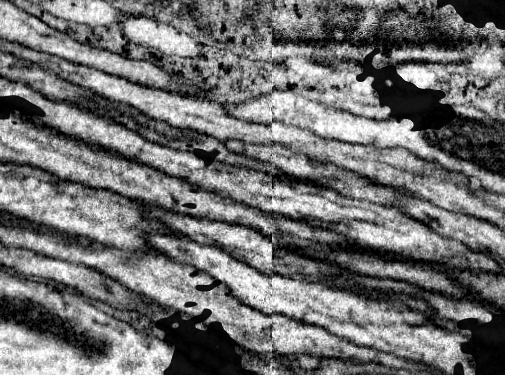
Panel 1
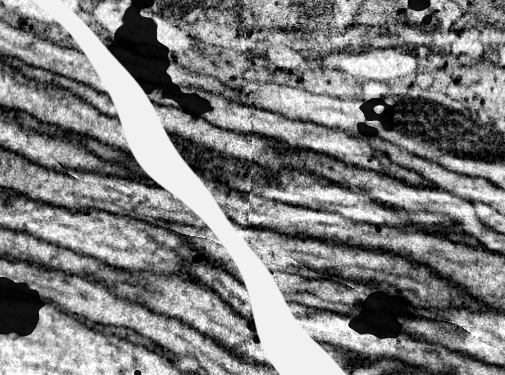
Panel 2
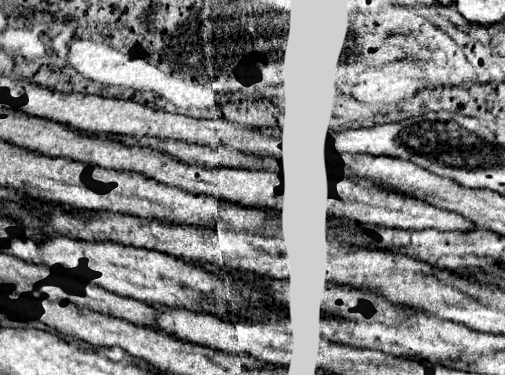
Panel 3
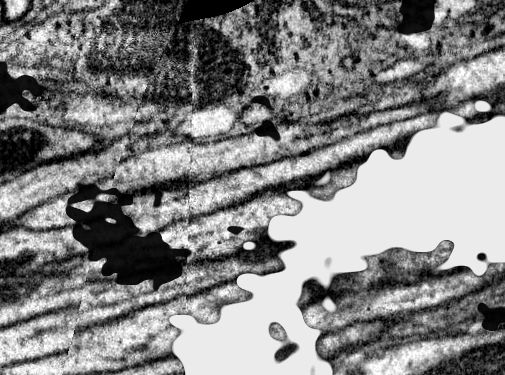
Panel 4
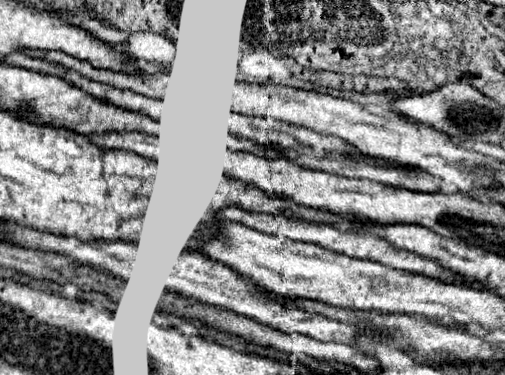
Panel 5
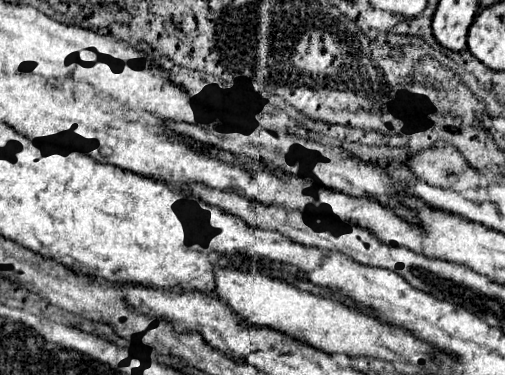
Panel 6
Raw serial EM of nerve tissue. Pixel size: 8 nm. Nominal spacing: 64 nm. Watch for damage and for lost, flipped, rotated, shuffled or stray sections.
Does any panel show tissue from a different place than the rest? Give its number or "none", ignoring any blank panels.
none

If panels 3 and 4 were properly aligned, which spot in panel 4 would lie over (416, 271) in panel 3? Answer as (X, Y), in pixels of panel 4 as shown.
(32, 275)

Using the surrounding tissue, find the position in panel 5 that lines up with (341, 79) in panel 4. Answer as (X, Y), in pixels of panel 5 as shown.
(82, 14)

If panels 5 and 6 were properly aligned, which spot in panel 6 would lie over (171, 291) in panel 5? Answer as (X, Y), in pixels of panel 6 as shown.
(145, 318)

